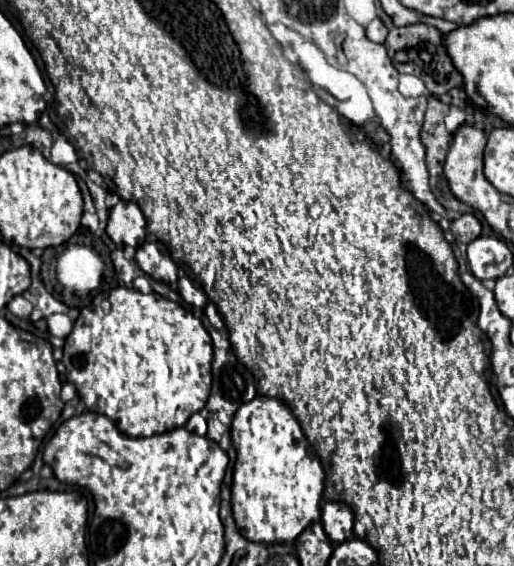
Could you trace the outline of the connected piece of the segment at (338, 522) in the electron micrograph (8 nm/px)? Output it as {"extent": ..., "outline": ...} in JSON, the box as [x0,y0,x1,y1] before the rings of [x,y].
{"extent":[321,501,353,543],"outline":[[[327,501],[321,509],[323,529],[333,543],[343,543],[343,539],[353,539],[353,515],[345,503]]]}

